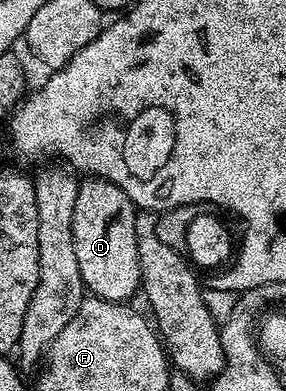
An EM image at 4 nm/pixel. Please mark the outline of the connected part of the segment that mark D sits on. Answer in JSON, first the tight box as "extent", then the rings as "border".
{"extent":[73,178,140,303],"border":[[[92,178],[80,184],[77,207],[73,207],[73,239],[77,247],[77,267],[81,267],[81,279],[90,296],[127,303],[134,293],[140,292],[136,212],[129,195],[112,181]]]}

